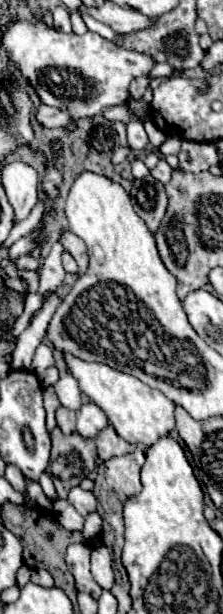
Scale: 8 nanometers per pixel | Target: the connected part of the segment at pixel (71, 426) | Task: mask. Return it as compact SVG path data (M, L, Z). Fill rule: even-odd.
M59 407L57 409L57 425L61 427L63 433L73 433L75 431L75 411Z

